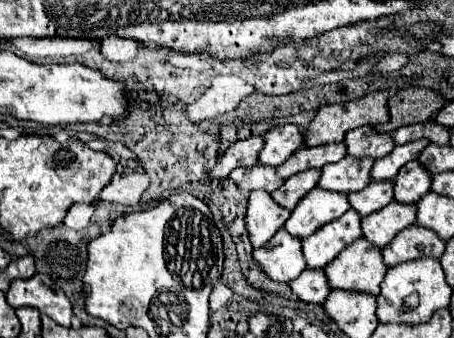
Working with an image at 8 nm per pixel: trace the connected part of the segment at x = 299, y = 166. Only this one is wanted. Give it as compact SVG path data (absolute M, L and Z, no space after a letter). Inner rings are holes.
M327 143L327 145L319 145L319 147L301 147L297 149L283 165L277 167L277 175L283 179L289 179L291 175L317 167L321 169L327 163L335 163L341 161L345 157L345 143Z

